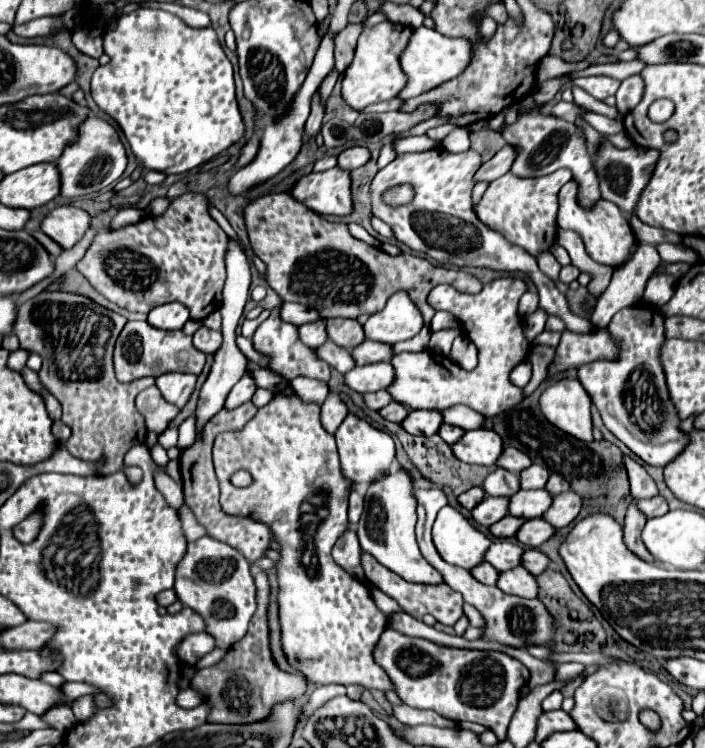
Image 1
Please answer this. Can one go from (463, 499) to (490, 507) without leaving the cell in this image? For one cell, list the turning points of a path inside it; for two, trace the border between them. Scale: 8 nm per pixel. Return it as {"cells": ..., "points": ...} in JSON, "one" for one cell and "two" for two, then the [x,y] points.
{"cells":"two","points":[[471,511],[482,500],[482,497],[485,497],[486,495]]}

